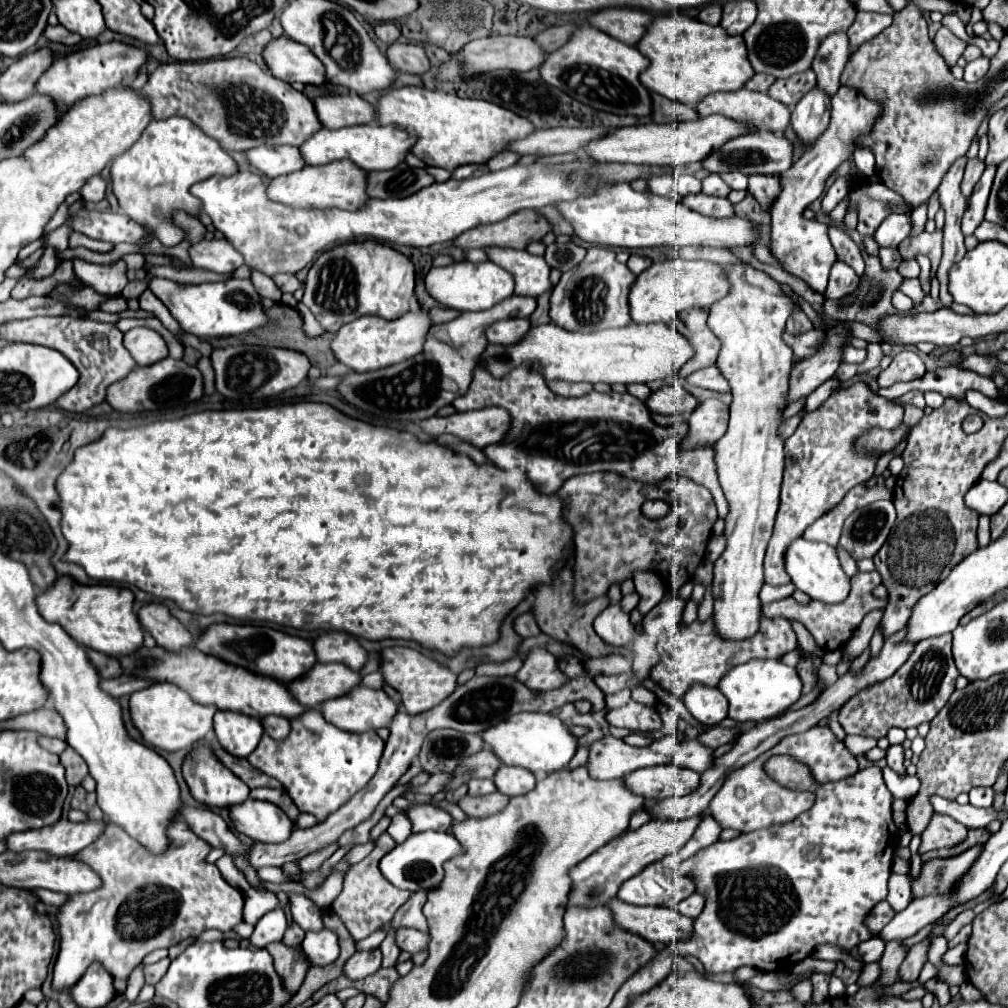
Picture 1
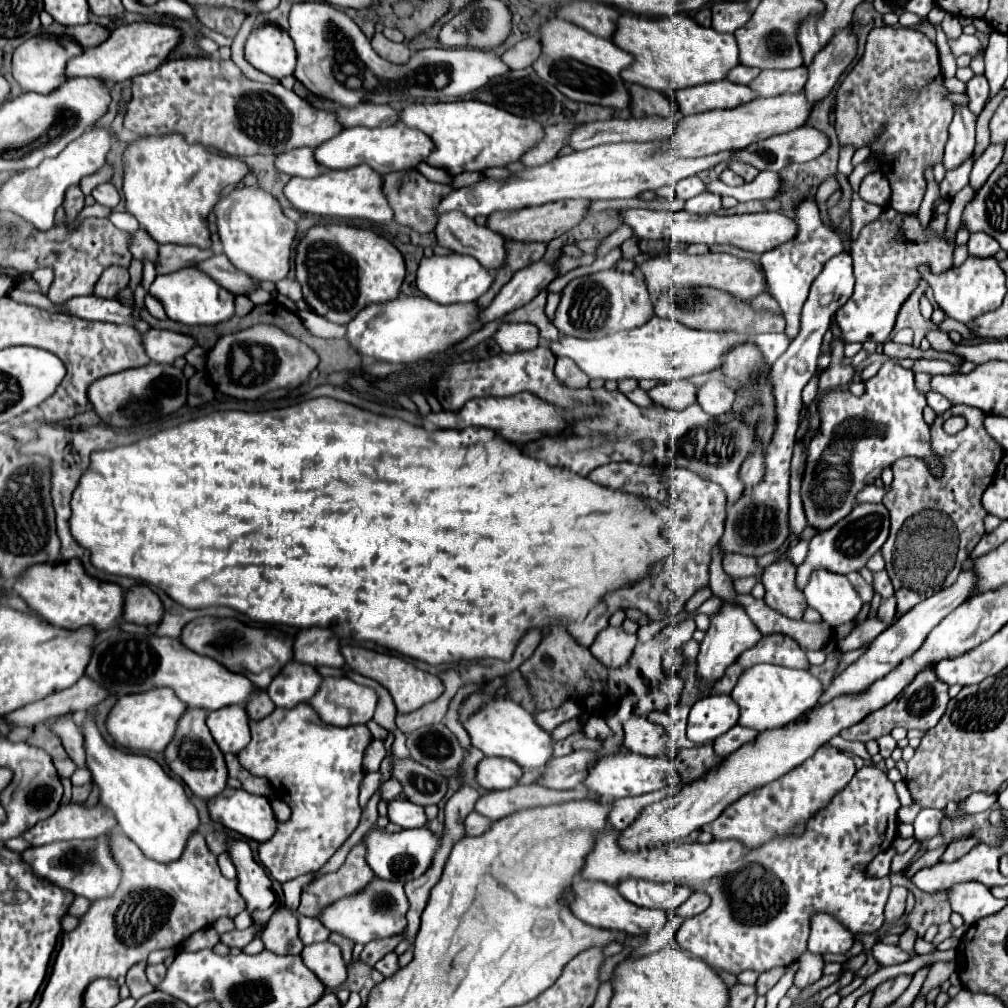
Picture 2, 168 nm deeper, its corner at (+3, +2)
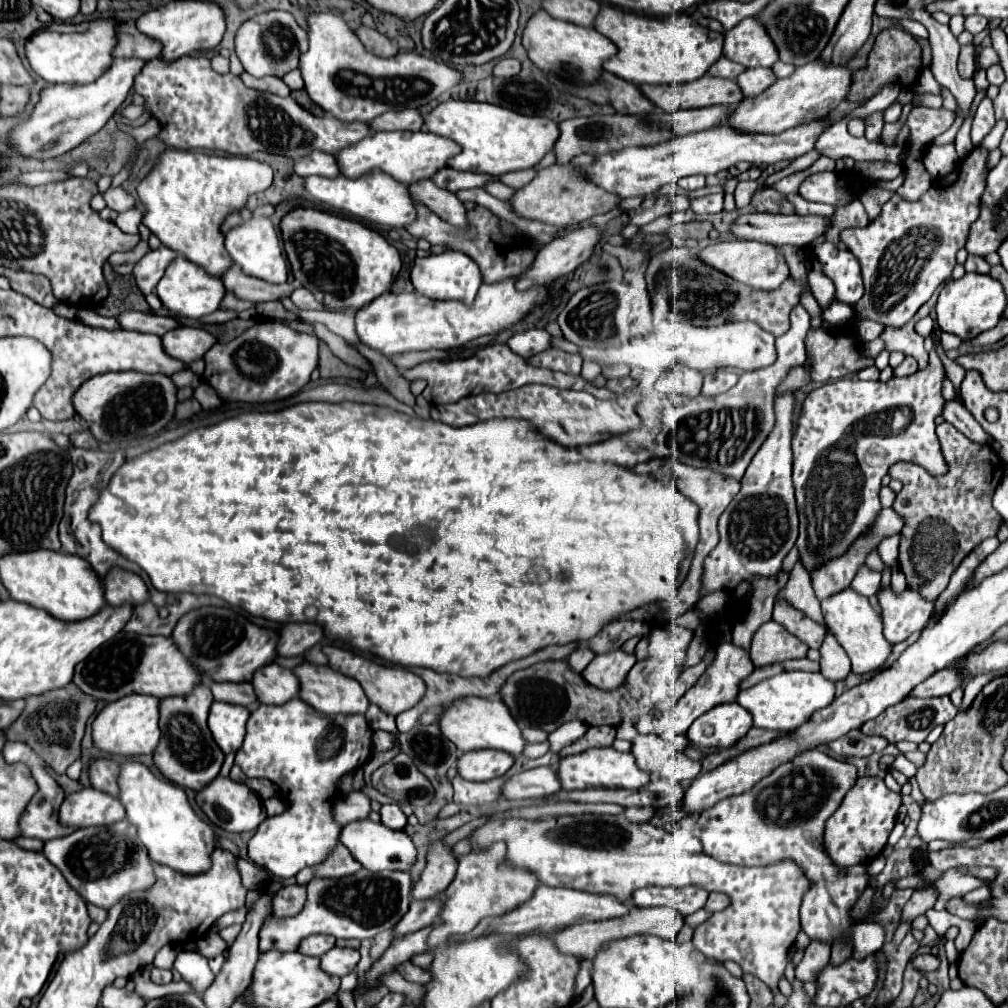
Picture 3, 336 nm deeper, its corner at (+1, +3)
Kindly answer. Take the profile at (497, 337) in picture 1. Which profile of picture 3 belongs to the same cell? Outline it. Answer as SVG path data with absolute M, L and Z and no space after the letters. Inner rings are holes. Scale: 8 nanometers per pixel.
M530 329L530 331L524 331L524 333L516 333L508 339L508 347L520 355L520 357L532 357L536 353L542 353L546 349L550 349L552 337L548 331L544 329Z

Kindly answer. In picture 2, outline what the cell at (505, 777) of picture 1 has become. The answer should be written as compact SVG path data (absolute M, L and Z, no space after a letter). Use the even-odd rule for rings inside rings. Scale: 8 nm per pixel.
M484 758L478 764L476 782L486 790L506 790L518 784L522 778L522 768L506 758Z

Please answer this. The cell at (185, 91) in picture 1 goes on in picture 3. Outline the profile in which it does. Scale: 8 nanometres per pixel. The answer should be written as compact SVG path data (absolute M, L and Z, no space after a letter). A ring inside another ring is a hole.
M186 55L170 63L148 61L136 77L134 91L144 95L146 109L160 121L158 139L174 149L222 149L232 155L268 151L302 159L312 151L338 155L344 147L372 135L366 123L340 123L332 115L314 117L292 97L248 89L232 73L218 75L212 71L210 59L202 55Z

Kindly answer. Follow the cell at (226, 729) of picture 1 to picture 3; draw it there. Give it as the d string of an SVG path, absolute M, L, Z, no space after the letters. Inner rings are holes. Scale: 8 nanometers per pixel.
M214 701L208 715L208 727L214 741L222 747L224 753L234 753L240 749L246 733L246 721L250 711L242 705L230 705Z

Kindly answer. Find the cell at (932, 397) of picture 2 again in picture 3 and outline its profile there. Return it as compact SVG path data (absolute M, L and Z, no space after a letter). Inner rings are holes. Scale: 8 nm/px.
M948 401L942 411L942 417L956 429L960 429L964 435L968 435L968 439L976 443L992 443L992 437L982 431L982 427L976 423L976 419L972 419L972 413L962 403Z

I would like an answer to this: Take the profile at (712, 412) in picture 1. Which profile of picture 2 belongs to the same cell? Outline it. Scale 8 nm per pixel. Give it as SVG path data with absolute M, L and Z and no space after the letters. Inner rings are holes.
M710 380L698 390L698 404L710 416L722 416L730 412L734 400L734 390L718 380Z

